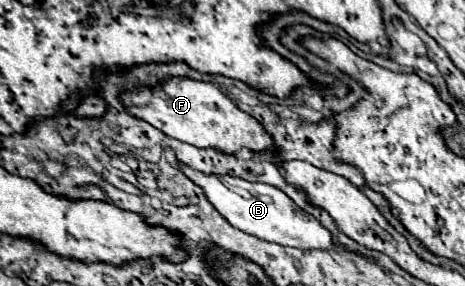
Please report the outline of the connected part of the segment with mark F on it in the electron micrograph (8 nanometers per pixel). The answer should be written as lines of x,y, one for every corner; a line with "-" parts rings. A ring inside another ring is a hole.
170,78
166,84
154,90
126,92
122,100
130,114
134,114
136,118
142,118
164,134
196,148
214,148
222,154
238,154
242,148
248,148
250,152
276,154
276,146
272,146
272,138
264,134
264,126
260,126
256,118
240,110
236,102
232,102
212,84
188,78

